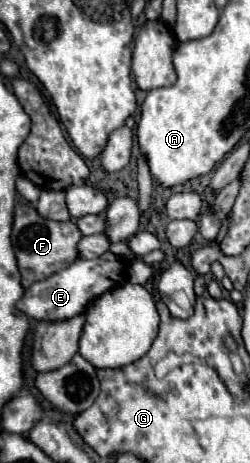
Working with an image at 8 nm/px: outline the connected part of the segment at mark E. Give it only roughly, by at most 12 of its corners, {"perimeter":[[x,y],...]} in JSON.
{"perimeter":[[105,252],[31,284],[17,308],[69,320],[125,282]]}

